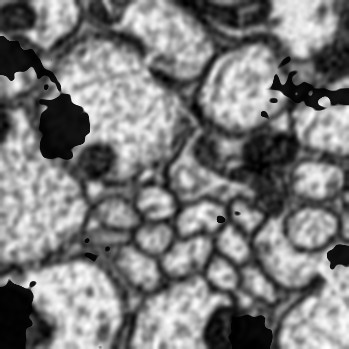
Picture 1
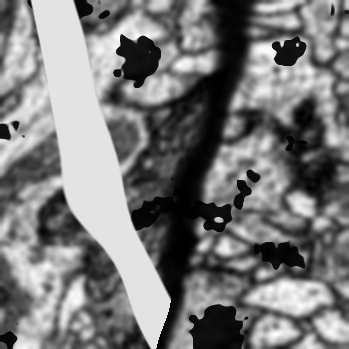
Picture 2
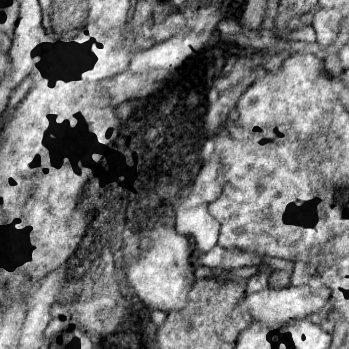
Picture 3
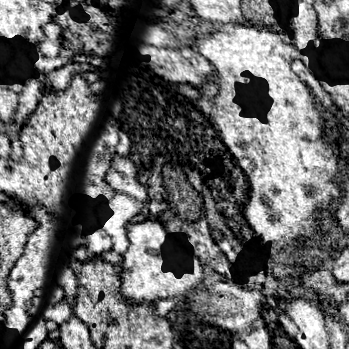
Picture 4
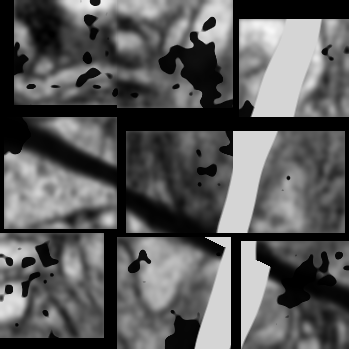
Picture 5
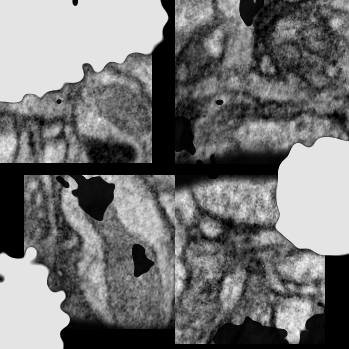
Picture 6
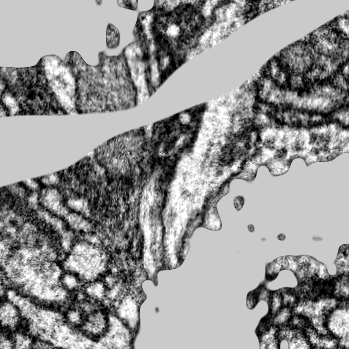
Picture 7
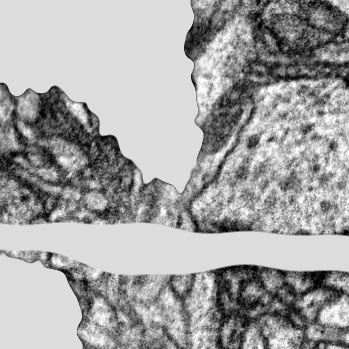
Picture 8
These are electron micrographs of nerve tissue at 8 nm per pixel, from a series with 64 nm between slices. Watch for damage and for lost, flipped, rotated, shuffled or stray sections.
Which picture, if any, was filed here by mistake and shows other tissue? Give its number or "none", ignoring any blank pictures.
1

